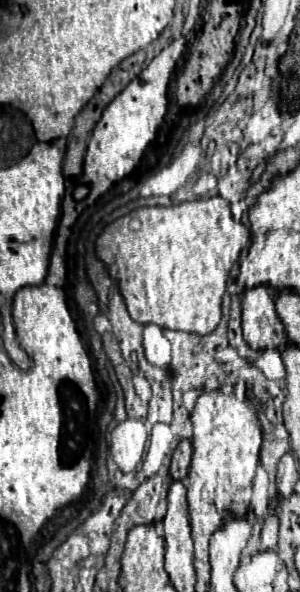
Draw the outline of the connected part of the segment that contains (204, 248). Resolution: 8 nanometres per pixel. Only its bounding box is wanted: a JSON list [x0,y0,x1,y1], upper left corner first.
[96,198,250,334]

